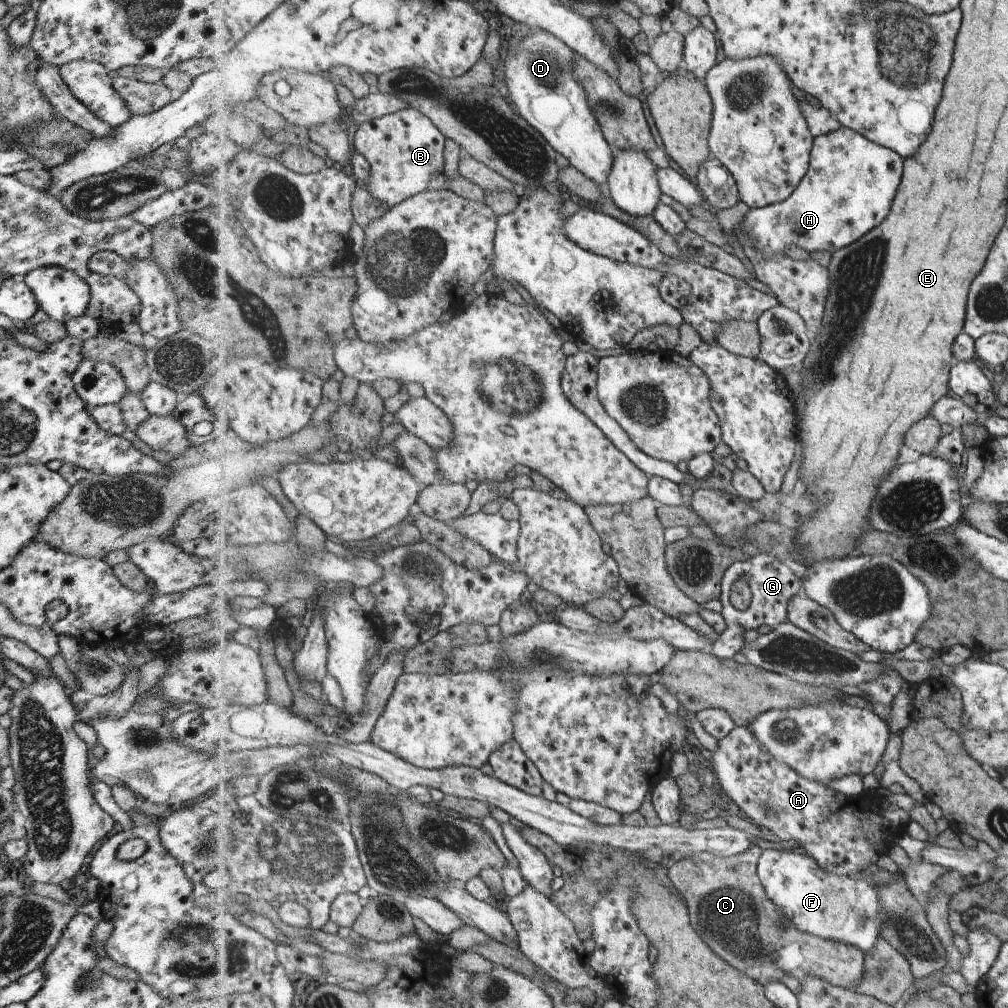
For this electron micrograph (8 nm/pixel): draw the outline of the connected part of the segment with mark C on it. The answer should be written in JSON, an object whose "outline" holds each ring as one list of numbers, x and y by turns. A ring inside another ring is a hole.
{"outline":[[757,845,746,853,730,857,698,852,670,865,667,876,686,899,693,928,721,958,763,986,777,979,777,962,819,962,813,966,816,976,854,990,865,972,864,950,843,941,802,932,791,924,790,918,782,914,780,906,767,894,760,879,758,865,763,853]]}

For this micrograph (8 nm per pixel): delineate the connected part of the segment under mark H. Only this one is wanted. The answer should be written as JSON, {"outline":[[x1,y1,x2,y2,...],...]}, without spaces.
{"outline":[[841,127,838,131,829,134,822,134,818,137,814,137,814,145,812,146,812,157,810,162,809,172,804,176,804,180,797,186,795,192,791,196,780,203,775,203,766,207,758,209,750,209,746,214,745,220,741,221,739,225,742,226,744,233,748,236,748,240,745,243,753,243,754,248,757,248,757,252,763,253,766,257,774,257,775,255,785,255,784,252,791,246,796,245,804,249,807,253,817,252,817,250,825,250,833,254,838,250,844,249,846,246,852,245,860,238,863,238,871,230,877,228,891,212,891,206,895,200,896,194,899,190,899,184,903,182,903,168,904,158,893,149,882,147,877,143,871,142,868,138,865,138,862,134,855,132,853,129,847,127]]}

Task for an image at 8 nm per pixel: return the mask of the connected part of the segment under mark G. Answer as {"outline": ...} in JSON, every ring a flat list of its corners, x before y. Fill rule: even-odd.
{"outline":[[760,552,745,561,737,561,725,573,722,582,722,595,719,598,723,606,721,614,726,622,726,629,719,635,710,651,723,660,732,659,737,652,742,652,744,649,747,630,757,630,763,624,774,629,787,621,789,601,801,592,801,588,804,588,801,578,783,564,776,555],[737,580,745,580,751,590,750,605,745,610,735,608,731,601,731,590]]}

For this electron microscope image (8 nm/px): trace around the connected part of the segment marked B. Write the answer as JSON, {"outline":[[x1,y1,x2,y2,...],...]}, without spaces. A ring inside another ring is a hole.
{"outline":[[401,109,363,123,354,135,353,146,371,165,364,186,389,208,423,191,445,188,445,137,433,120,419,109]]}

